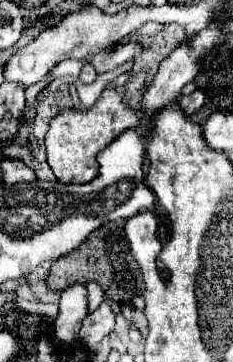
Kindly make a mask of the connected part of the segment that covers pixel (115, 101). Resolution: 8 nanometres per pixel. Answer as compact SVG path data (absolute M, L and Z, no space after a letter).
M105 89L87 111L63 109L49 121L45 135L47 163L61 183L87 183L97 175L97 153L105 149L119 133L137 125L137 111L131 109L115 89Z

